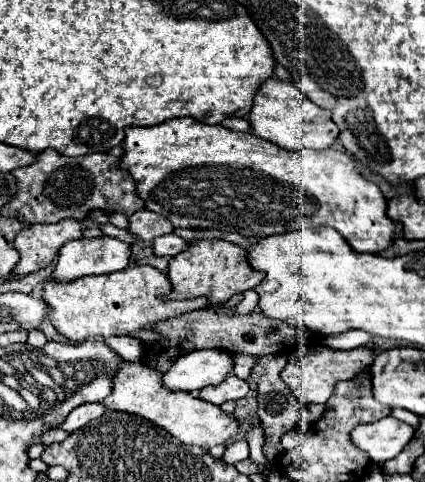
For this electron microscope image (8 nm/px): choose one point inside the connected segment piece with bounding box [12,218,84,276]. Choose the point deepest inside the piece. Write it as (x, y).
(38, 245)

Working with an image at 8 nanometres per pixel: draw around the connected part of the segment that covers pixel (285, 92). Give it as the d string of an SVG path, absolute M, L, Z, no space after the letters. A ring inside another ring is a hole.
M276 76L266 78L266 82L258 88L252 110L248 114L248 122L258 138L268 140L286 150L300 148L322 150L328 148L338 136L338 126L332 122L330 110L318 108L292 80L284 82Z

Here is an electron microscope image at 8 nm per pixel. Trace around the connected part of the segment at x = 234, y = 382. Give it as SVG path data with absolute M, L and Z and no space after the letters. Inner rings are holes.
M228 374L218 386L206 386L200 390L200 398L206 402L212 402L216 406L220 406L226 400L240 400L248 394L250 386L246 380Z

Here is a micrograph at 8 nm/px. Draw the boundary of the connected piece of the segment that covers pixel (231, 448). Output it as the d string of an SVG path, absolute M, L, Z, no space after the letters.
M238 440L227 446L222 459L225 463L234 465L238 461L249 458L249 454L248 443L244 440Z

